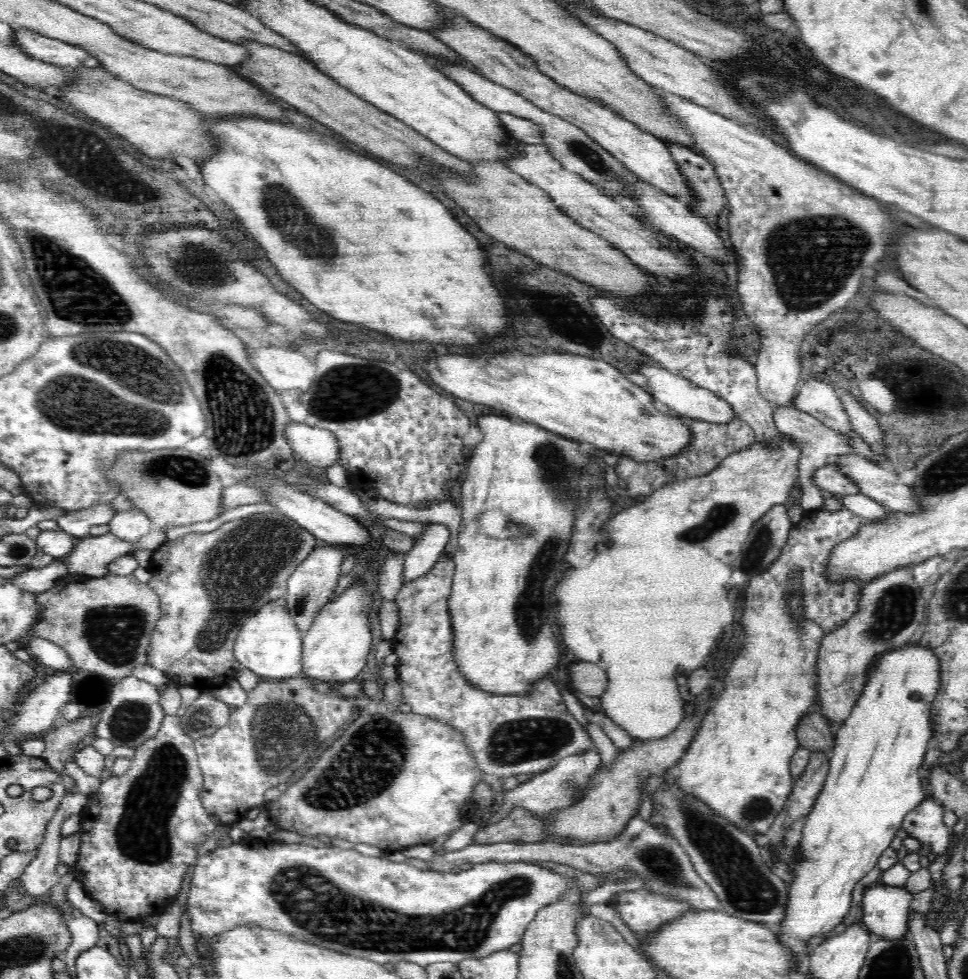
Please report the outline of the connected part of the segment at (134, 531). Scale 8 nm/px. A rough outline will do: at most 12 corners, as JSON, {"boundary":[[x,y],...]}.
{"boundary":[[134,508],[116,513],[109,532],[135,542],[150,532],[151,520]]}

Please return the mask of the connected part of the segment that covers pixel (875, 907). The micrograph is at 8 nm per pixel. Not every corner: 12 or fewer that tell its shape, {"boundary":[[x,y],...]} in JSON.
{"boundary":[[867,886],[863,922],[874,939],[901,941],[912,893]]}

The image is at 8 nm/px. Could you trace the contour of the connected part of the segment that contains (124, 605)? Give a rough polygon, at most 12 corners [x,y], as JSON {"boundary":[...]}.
{"boundary":[[133,575],[37,595],[34,635],[119,680],[148,664],[158,595]]}

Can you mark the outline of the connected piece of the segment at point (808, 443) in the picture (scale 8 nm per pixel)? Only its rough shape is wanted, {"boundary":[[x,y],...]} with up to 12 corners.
{"boundary":[[794,405],[774,408],[778,431],[801,448],[804,512],[826,499],[816,468],[852,455],[851,440]]}

